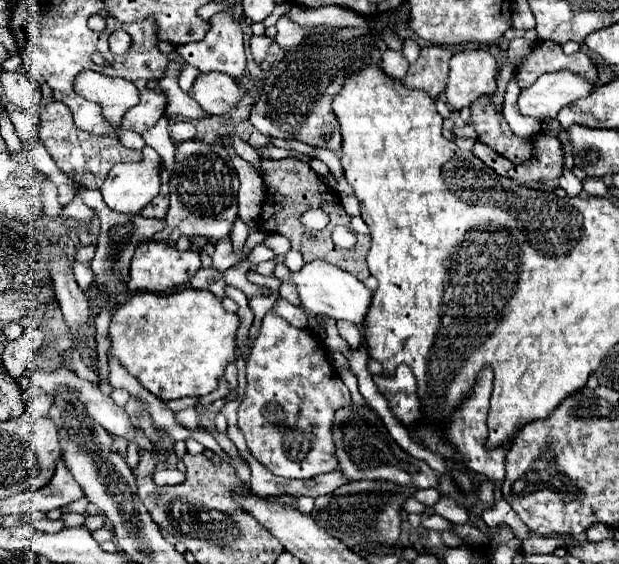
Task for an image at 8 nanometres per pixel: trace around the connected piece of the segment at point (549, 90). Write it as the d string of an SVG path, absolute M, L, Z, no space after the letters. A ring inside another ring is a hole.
M573 72L543 74L533 86L519 92L517 108L523 116L533 116L537 120L555 118L563 106L587 96L591 90L593 84Z

